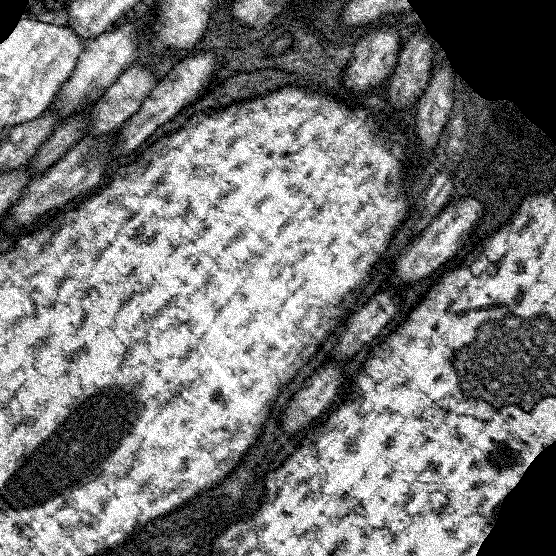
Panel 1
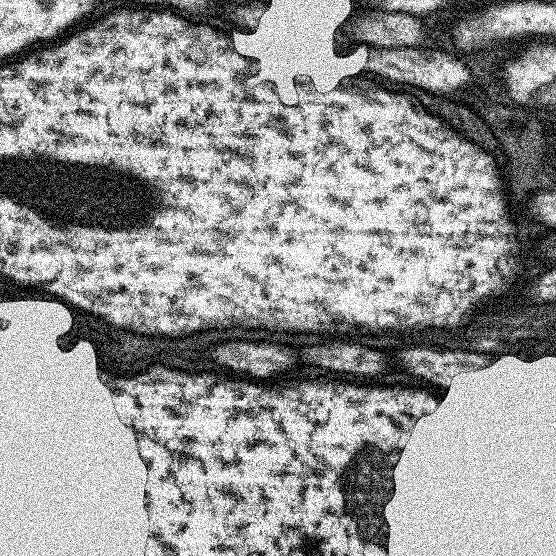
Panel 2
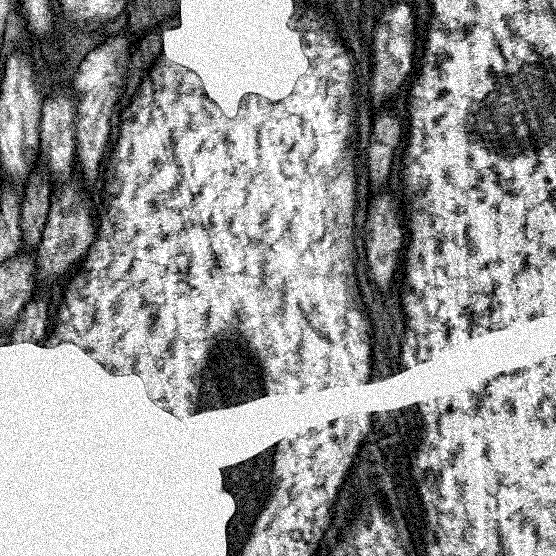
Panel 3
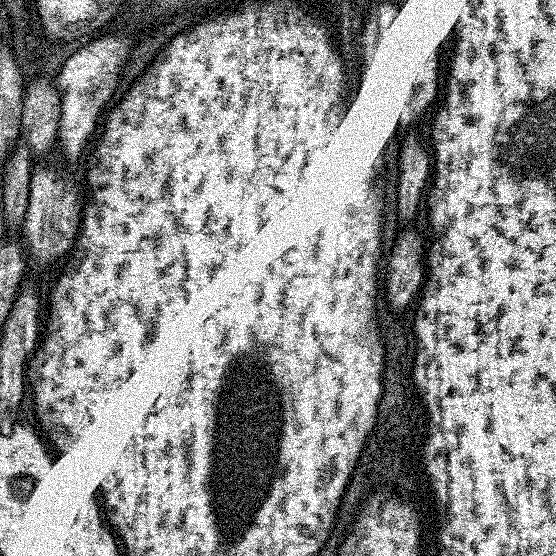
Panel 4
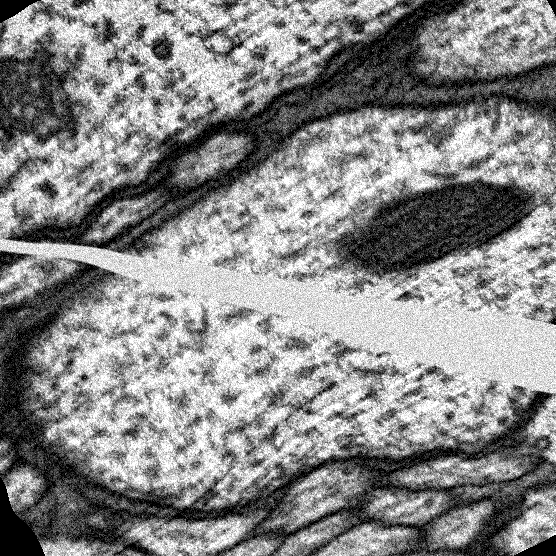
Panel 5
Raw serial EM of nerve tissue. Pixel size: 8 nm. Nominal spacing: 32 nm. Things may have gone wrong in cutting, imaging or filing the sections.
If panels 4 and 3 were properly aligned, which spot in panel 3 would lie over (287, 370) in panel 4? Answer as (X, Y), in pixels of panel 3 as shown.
(271, 339)

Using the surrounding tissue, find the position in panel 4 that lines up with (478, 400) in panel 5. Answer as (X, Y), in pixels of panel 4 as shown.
(82, 398)

